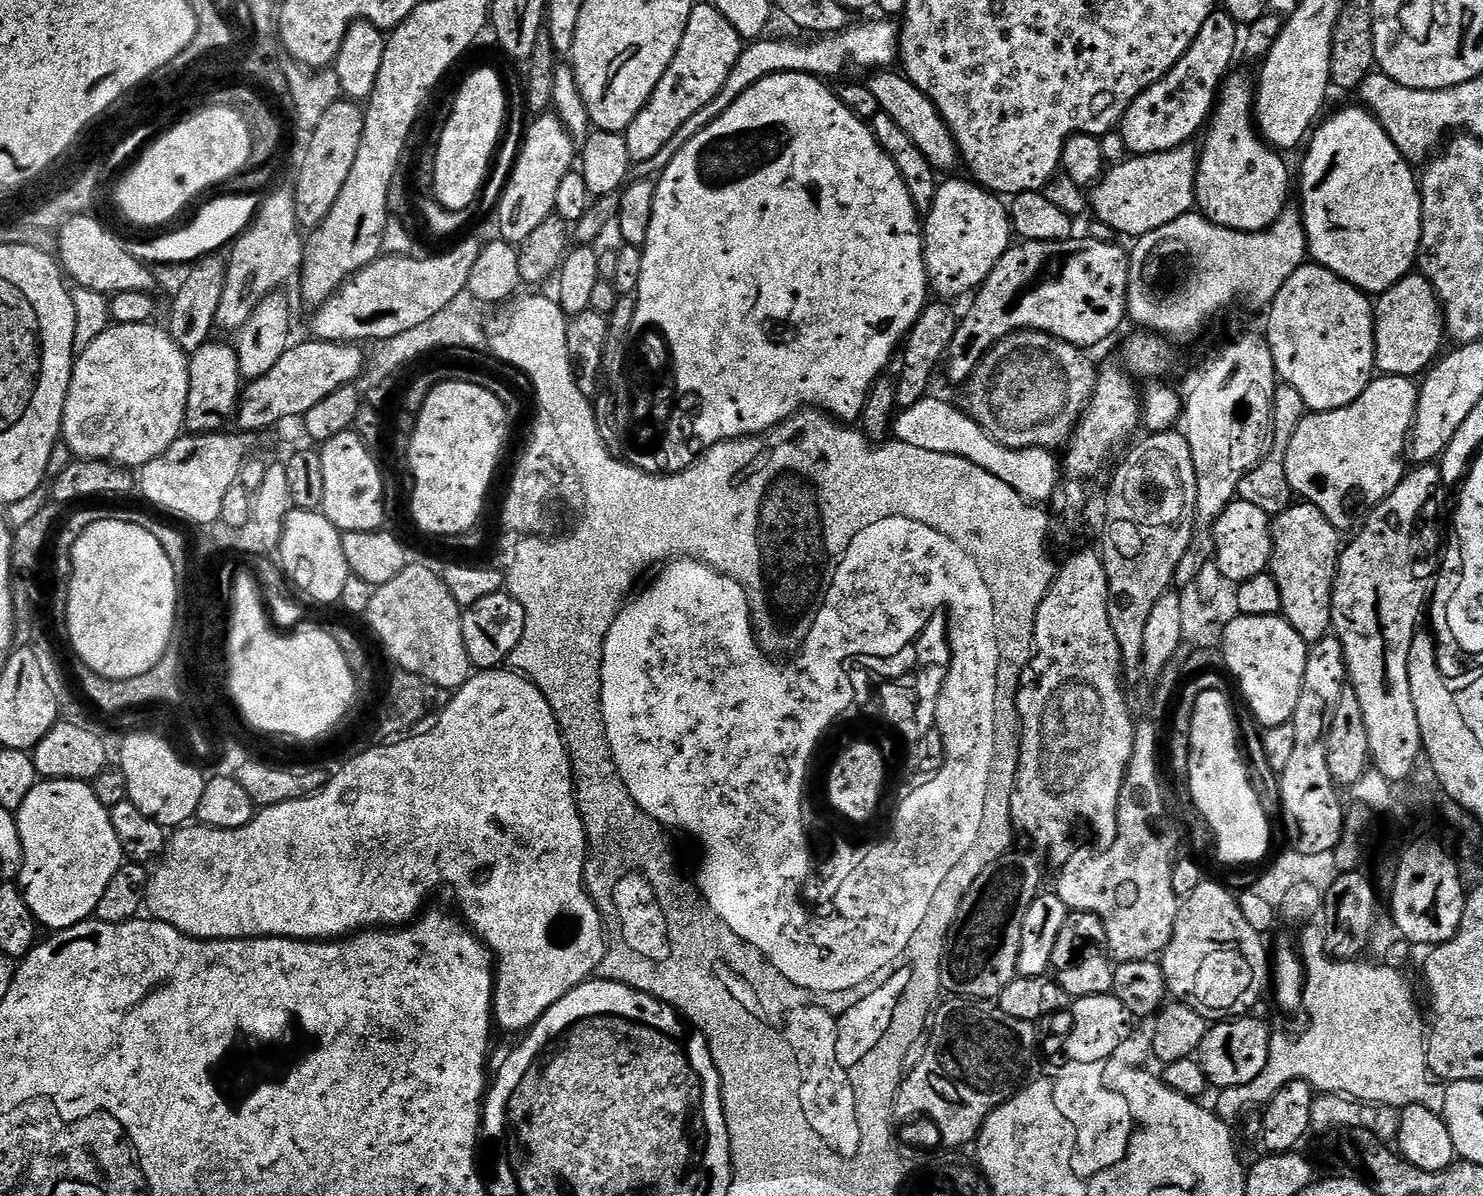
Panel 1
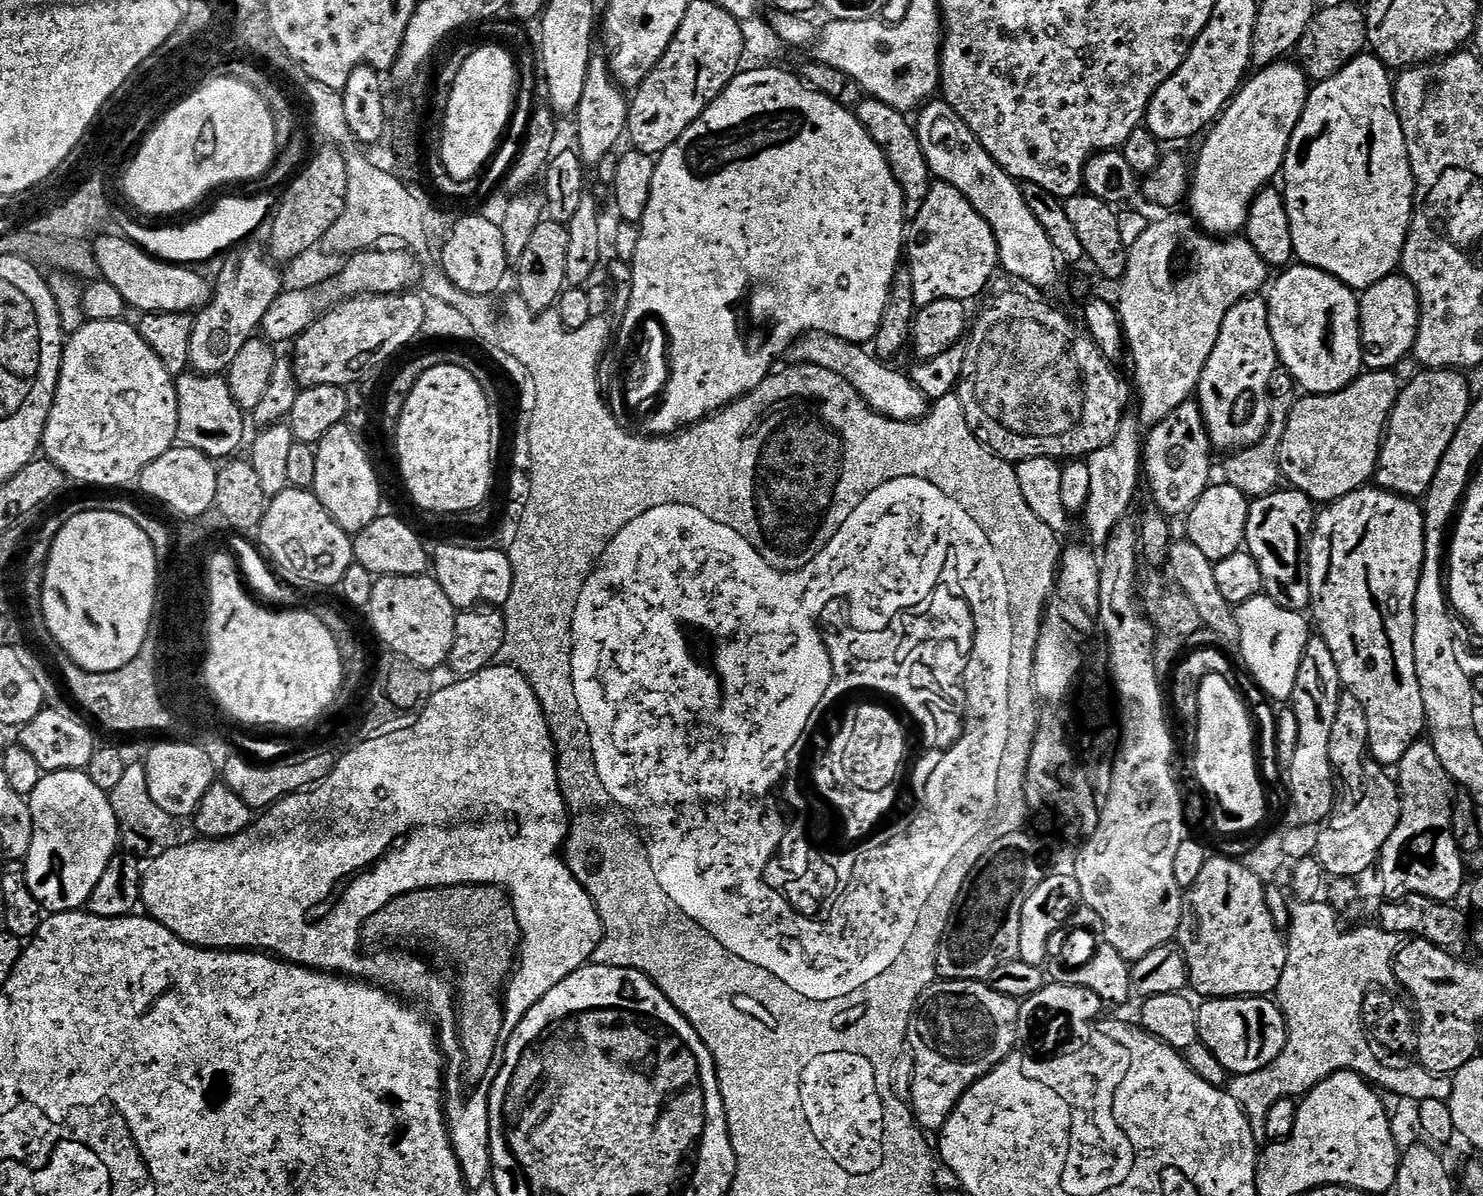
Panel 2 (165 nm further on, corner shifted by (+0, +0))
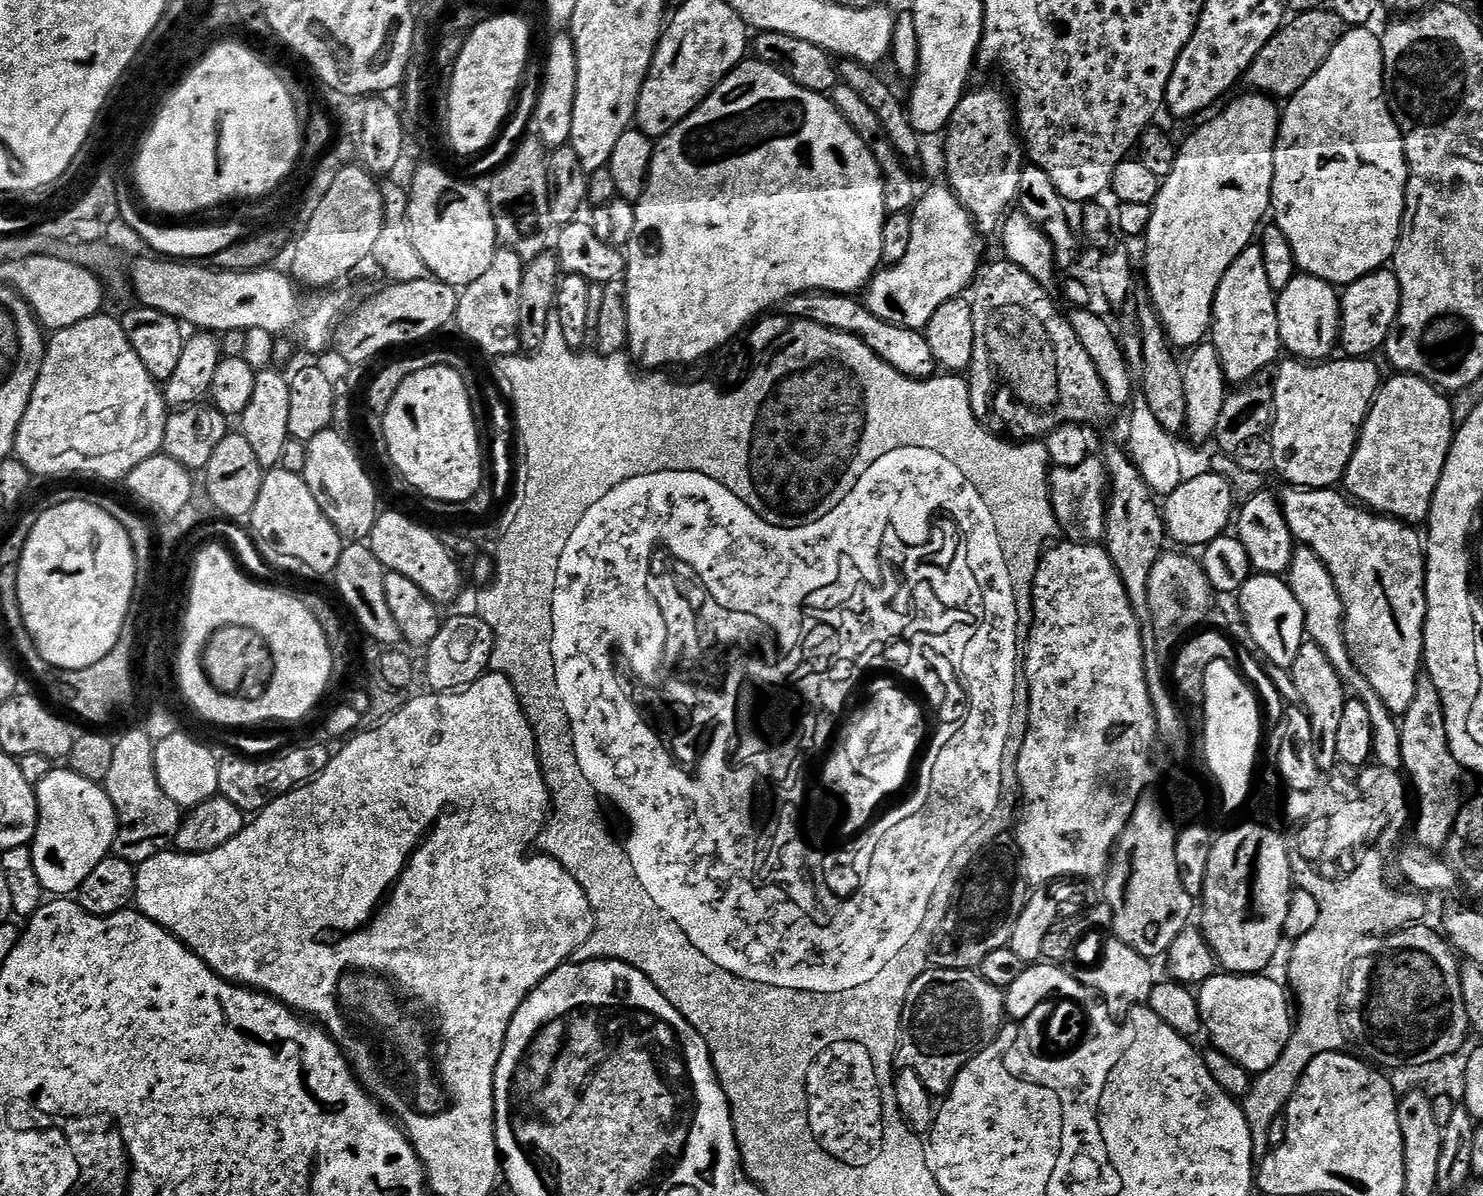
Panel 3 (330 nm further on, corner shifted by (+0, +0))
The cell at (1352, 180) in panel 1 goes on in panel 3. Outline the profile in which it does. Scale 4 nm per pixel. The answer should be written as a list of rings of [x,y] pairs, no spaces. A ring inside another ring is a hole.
[[[1352,26],[1344,33],[1344,37],[1330,50],[1330,58],[1322,62],[1318,74],[1298,90],[1283,105],[1280,118],[1280,136],[1276,140],[1274,154],[1274,186],[1272,187],[1271,215],[1276,215],[1275,227],[1286,234],[1296,259],[1297,269],[1309,276],[1316,276],[1333,286],[1347,286],[1353,284],[1371,272],[1378,272],[1391,261],[1392,255],[1400,241],[1400,227],[1404,221],[1404,199],[1408,185],[1408,159],[1404,157],[1404,140],[1400,136],[1400,128],[1396,125],[1396,118],[1392,115],[1389,97],[1384,86],[1384,51],[1380,45],[1381,37],[1372,33],[1368,26]]]

